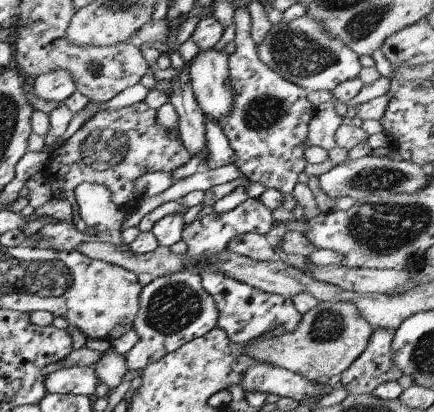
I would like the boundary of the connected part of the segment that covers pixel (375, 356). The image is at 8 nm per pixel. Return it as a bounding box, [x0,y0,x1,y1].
[339,328,401,394]

